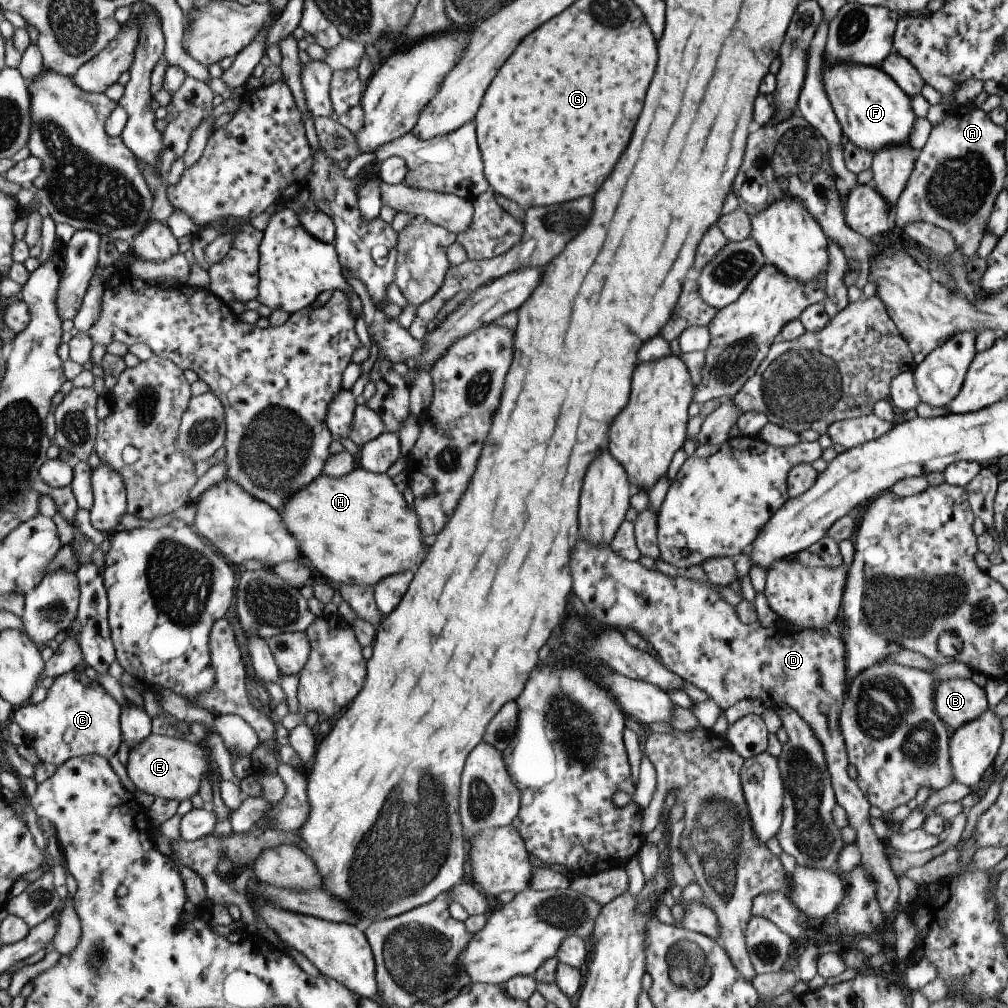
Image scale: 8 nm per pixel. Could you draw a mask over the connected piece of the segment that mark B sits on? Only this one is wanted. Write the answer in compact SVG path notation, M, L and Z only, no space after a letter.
M954 678L935 686L933 704L936 715L949 733L977 718L989 707L983 689L971 679Z

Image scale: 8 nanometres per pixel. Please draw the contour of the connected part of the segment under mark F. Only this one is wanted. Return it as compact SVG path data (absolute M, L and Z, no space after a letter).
M824 56L820 77L842 134L845 134L848 141L852 142L858 149L870 150L874 154L876 150L891 145L908 143L908 137L916 116L913 114L908 96L879 66L827 63Z

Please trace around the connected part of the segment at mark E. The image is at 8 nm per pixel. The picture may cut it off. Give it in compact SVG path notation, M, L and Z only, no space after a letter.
M149 733L147 738L141 739L131 748L124 766L126 774L135 789L137 788L137 790L141 790L145 794L152 794L154 797L175 799L178 802L197 794L201 777L208 777L211 767L212 765L209 762L207 751L204 749L203 744L196 744L189 738L158 735L155 733Z

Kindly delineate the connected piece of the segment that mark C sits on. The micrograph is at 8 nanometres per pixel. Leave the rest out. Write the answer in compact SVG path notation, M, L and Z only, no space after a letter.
M70 670L54 679L40 703L15 709L13 720L25 732L26 742L37 751L41 762L60 767L71 757L95 753L107 759L115 754L123 738L120 713L119 703L100 683L89 679L83 671Z

